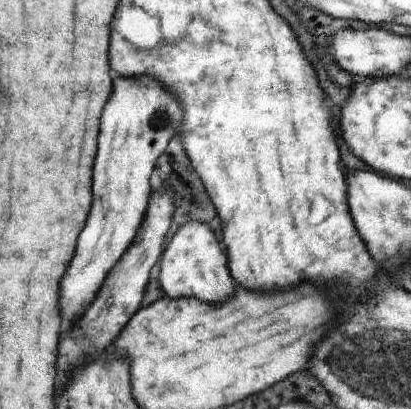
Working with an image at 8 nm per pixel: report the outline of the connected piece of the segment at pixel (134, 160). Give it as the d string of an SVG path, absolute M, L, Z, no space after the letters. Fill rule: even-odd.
M149 75L123 76L113 80L113 100L109 100L109 108L105 108L105 120L101 120L101 152L97 152L97 168L93 168L93 216L89 216L89 228L85 228L85 232L81 232L81 244L77 244L77 256L73 256L73 260L69 264L69 272L65 272L65 284L61 284L61 316L65 316L67 320L75 320L77 316L81 316L85 312L85 308L95 300L97 290L104 286L112 268L120 262L128 248L133 244L140 228L144 224L145 212L148 212L147 202L151 198L149 176L151 176L151 172L153 172L153 168L157 164L157 158L166 151L171 138L181 132L183 124L184 108L178 96L163 81Z

